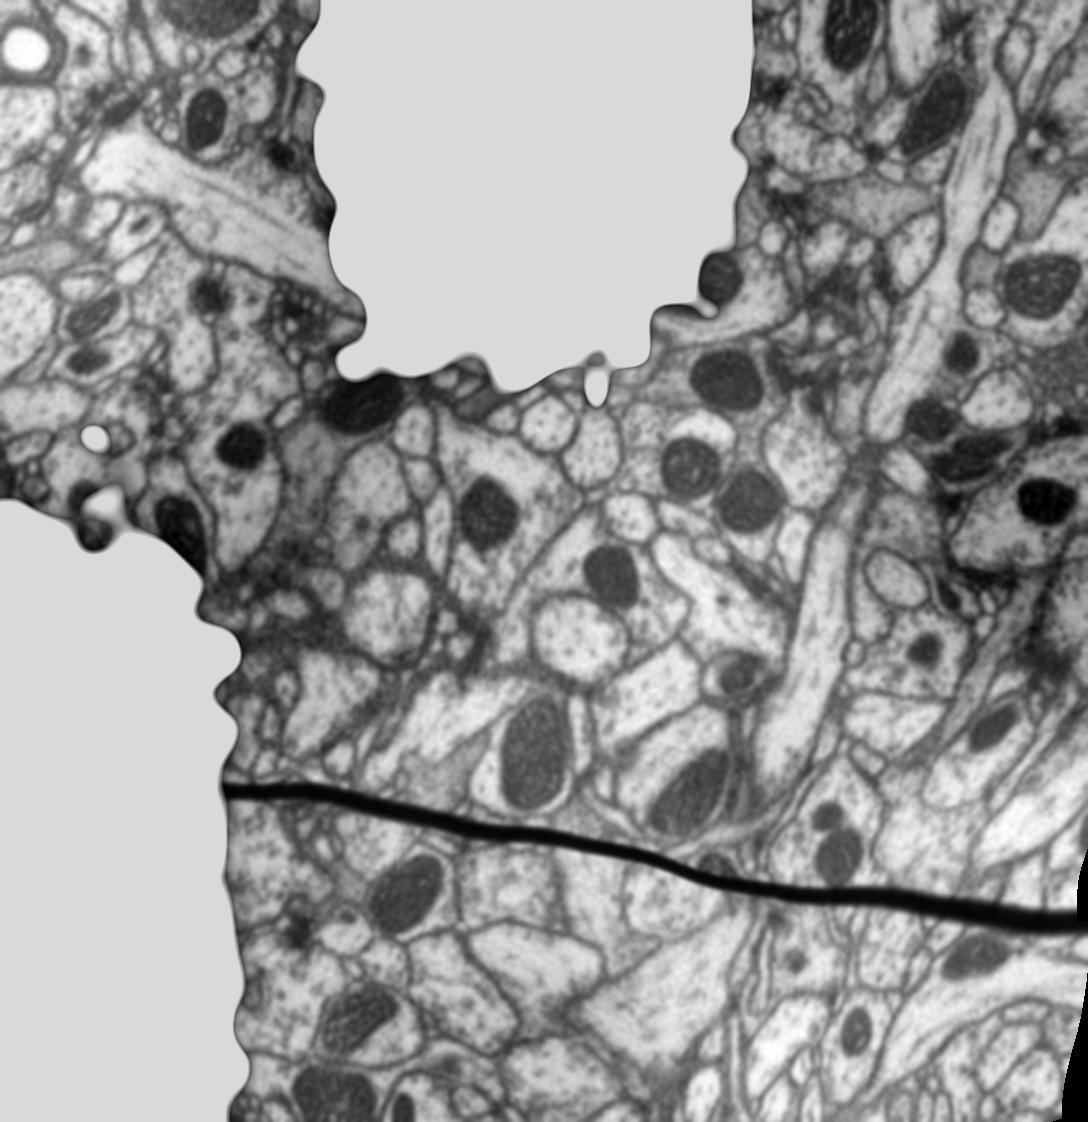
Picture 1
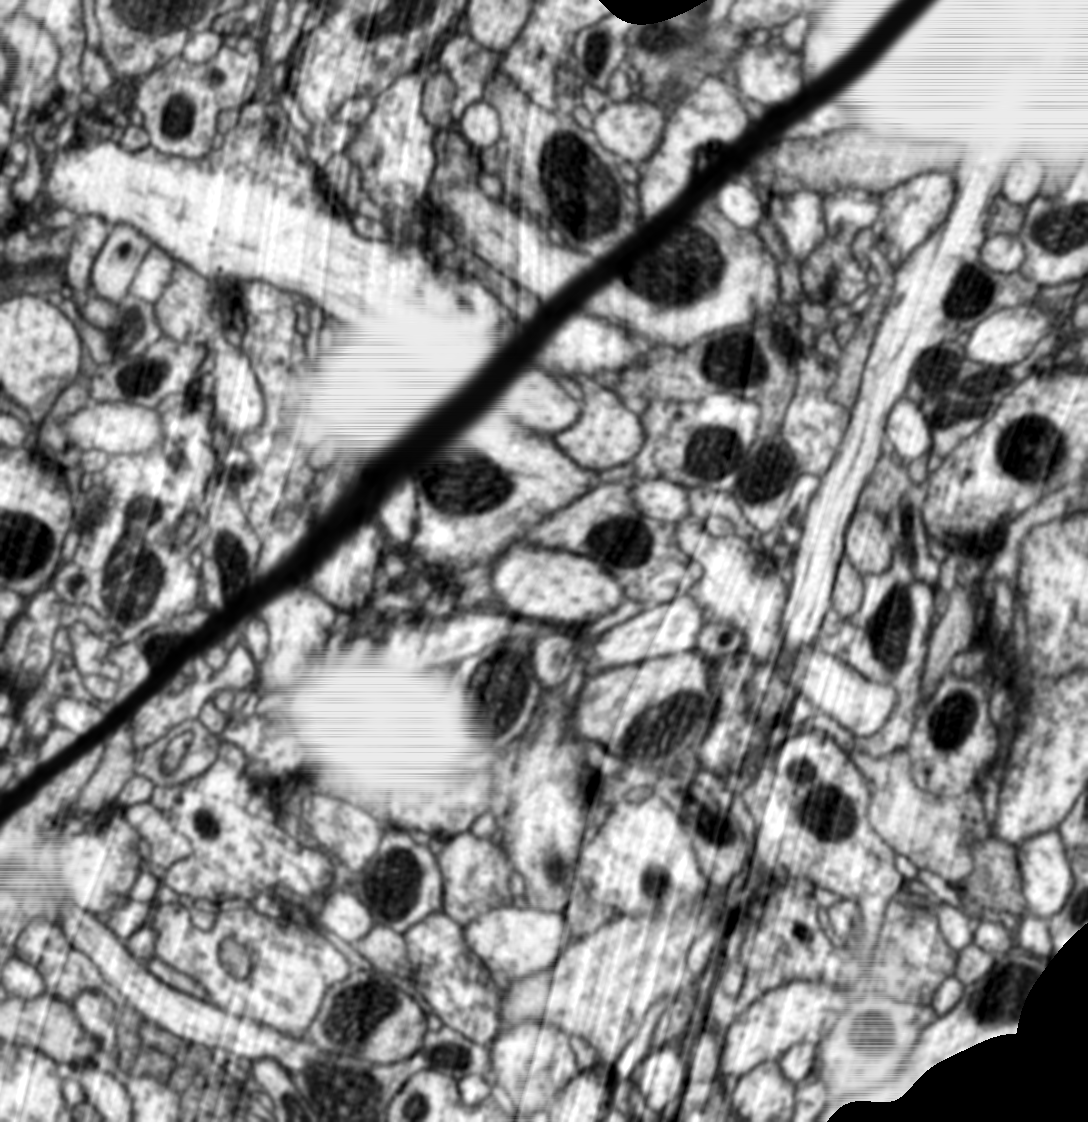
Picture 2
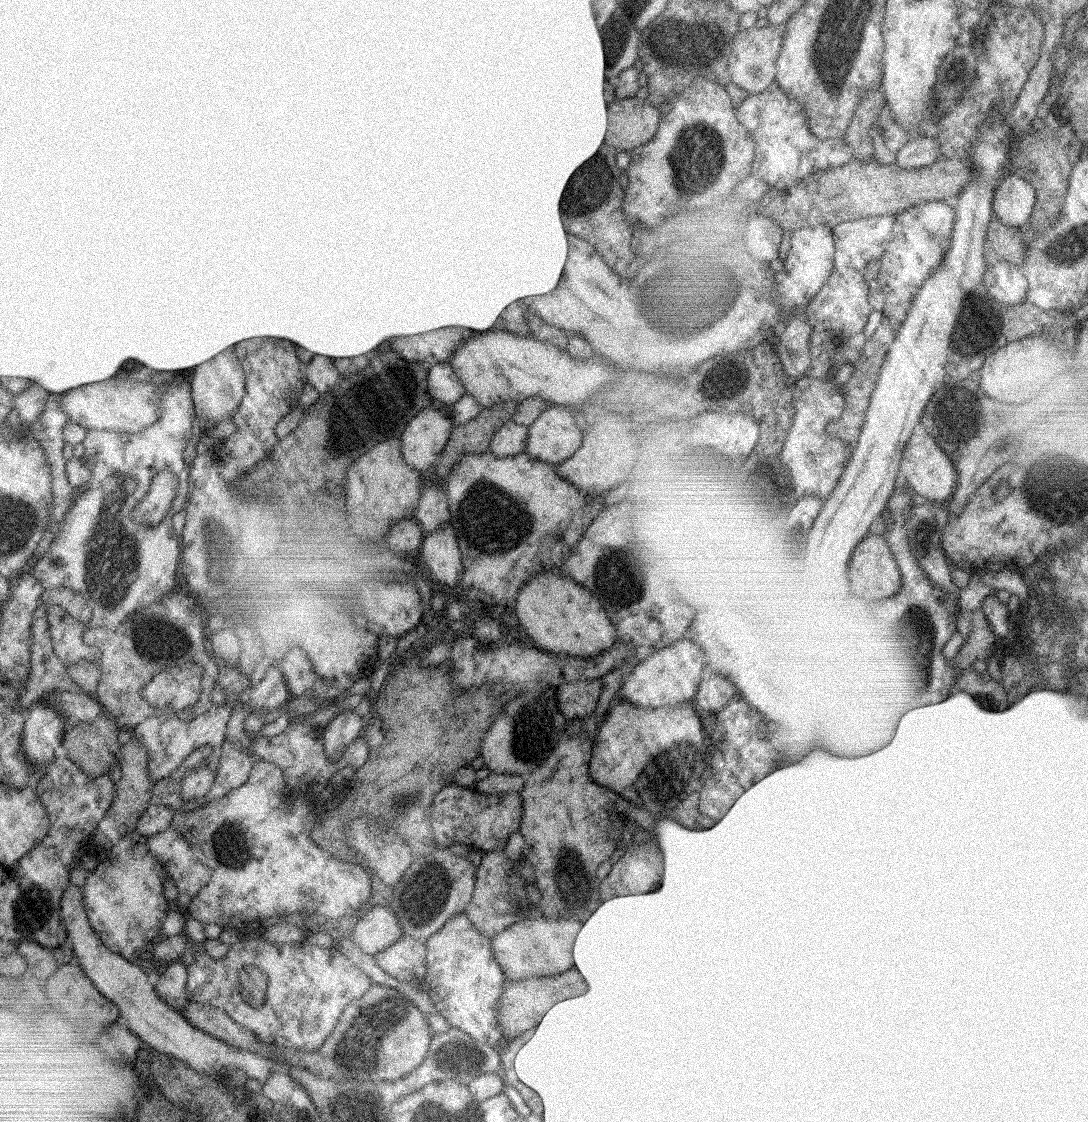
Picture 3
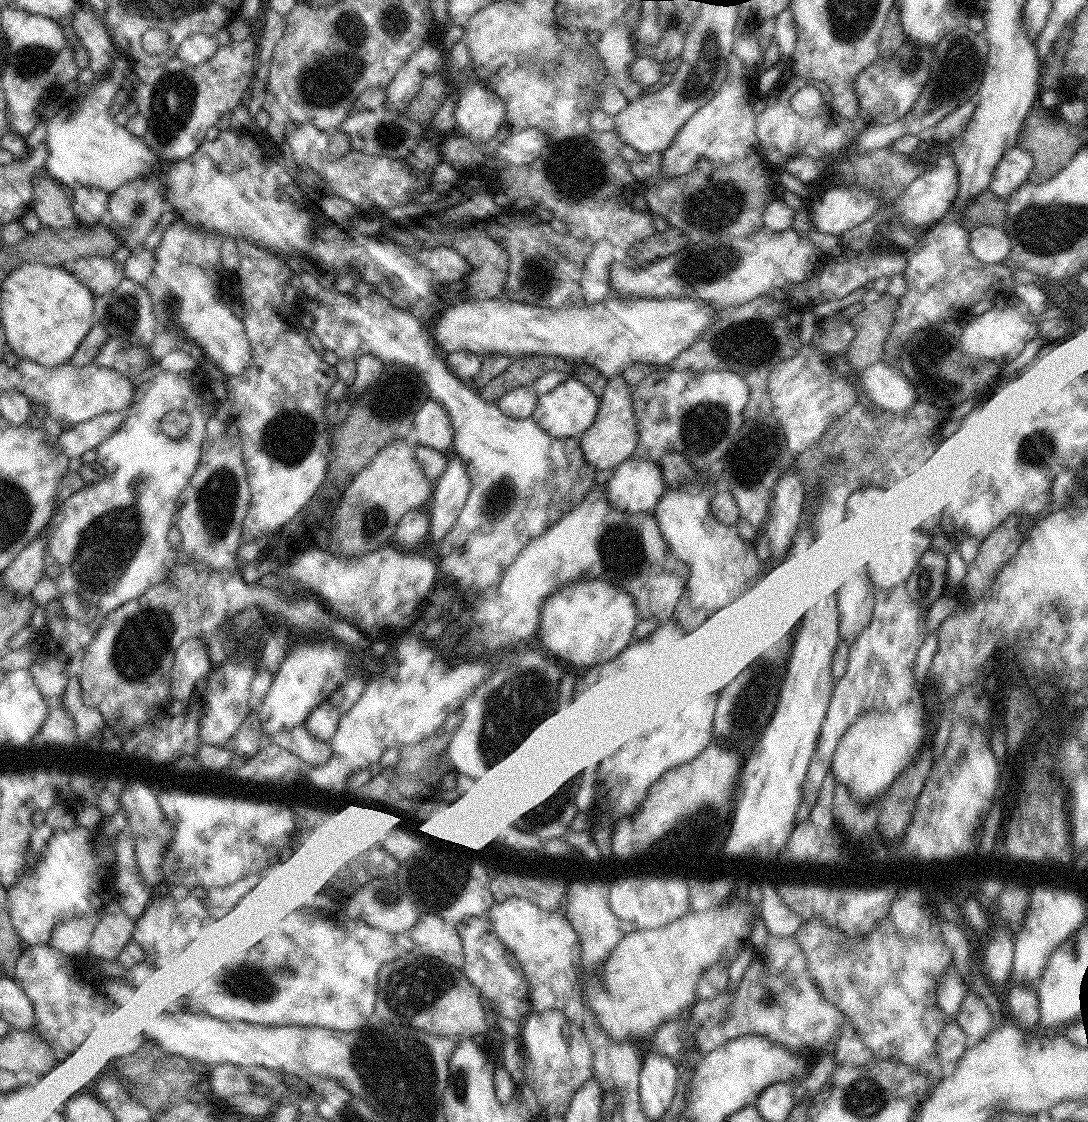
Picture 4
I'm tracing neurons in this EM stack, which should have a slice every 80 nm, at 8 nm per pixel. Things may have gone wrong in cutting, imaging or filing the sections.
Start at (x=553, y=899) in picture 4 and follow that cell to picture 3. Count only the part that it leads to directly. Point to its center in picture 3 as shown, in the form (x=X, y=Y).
(x=495, y=906)

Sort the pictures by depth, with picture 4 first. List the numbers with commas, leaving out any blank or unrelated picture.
4, 1, 2, 3

